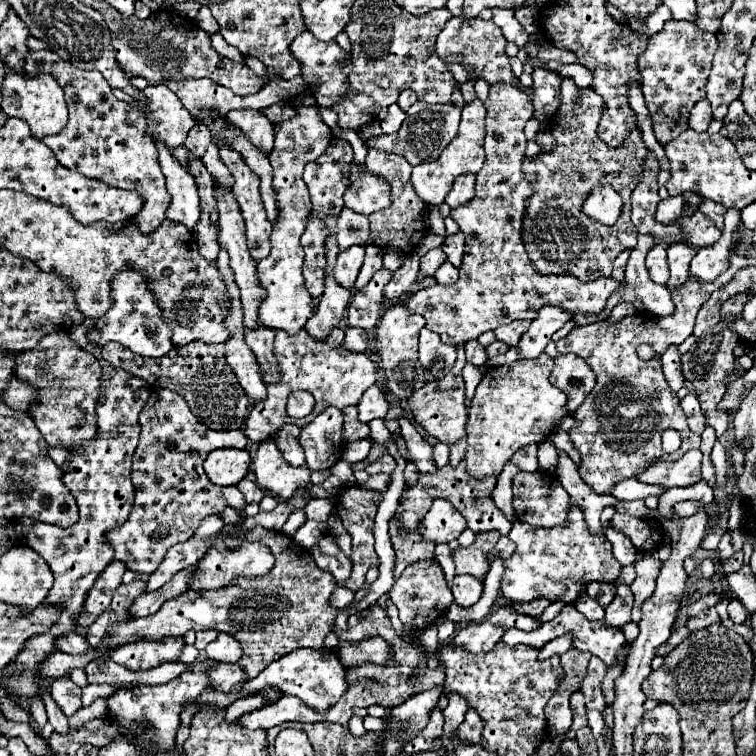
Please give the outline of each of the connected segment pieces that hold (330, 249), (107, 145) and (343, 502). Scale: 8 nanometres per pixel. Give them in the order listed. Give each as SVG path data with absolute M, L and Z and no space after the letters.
M323 216L321 218L329 228L331 228L331 236L327 238L327 278L325 278L325 292L321 296L321 302L317 306L317 312L313 314L313 318L305 324L305 330L311 332L311 338L315 340L327 340L327 336L331 334L333 328L339 326L339 322L343 320L347 306L351 302L351 292L343 286L339 286L333 278L333 266L335 266L335 258L339 254L337 248L337 218L331 216Z
M53 50L27 52L23 70L27 74L49 72L65 90L65 100L69 106L67 128L41 140L53 150L61 166L77 170L87 178L107 182L115 188L139 192L145 198L145 204L135 216L135 222L143 234L157 230L157 226L165 220L165 210L169 208L171 196L167 194L165 178L157 162L157 146L147 136L147 122L139 106L119 102L99 70L79 70L71 66L71 62L59 58L59 54Z
M349 486L349 488L343 488L343 492L335 500L335 510L337 510L337 514L339 514L345 530L353 538L351 556L349 556L349 560L353 564L353 570L351 570L351 576L347 578L347 582L345 582L345 588L349 588L351 592L359 592L365 586L365 574L367 574L367 570L371 566L379 564L377 554L373 550L373 520L375 520L375 514L377 514L377 506L373 502L375 494L377 492L373 492L373 490L363 490L359 486Z

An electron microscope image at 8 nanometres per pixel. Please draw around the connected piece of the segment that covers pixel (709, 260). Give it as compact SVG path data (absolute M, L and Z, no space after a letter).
M727 210L725 214L725 228L717 244L699 248L693 262L691 262L691 276L699 276L705 282L711 282L717 278L723 270L727 270L729 254L733 252L733 234L739 228L741 216L739 210Z

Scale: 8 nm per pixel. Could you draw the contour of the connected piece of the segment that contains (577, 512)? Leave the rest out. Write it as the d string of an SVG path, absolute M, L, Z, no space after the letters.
M571 504L569 518L563 526L553 528L535 528L527 522L513 522L513 530L509 532L509 538L515 542L515 554L511 558L503 560L505 572L501 576L501 594L511 602L531 602L533 598L549 598L551 602L561 600L565 604L573 604L581 592L583 586L587 586L593 580L599 582L617 582L621 566L611 554L611 544L605 540L603 534L591 534L587 530L587 522L583 518L583 512L579 506Z

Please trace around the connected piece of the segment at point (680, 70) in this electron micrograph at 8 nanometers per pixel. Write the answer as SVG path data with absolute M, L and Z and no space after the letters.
M668 20L659 34L649 36L647 50L639 58L639 70L641 70L641 76L643 76L643 96L645 104L647 104L649 112L651 112L653 132L655 132L655 138L657 138L659 144L665 146L667 142L675 140L683 130L689 128L687 120L689 120L691 108L701 98L705 98L705 84L707 84L707 78L709 78L711 60L713 60L715 50L717 50L717 38L715 38L715 34L707 34L707 32L699 30L693 22L685 20Z

